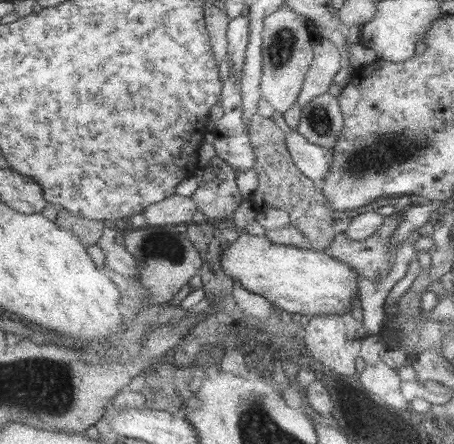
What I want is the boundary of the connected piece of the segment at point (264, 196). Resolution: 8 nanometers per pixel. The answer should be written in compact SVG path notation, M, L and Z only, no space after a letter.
M256 114L252 118L249 132L258 159L254 169L260 184L253 192L253 208L256 211L281 209L290 212L291 224L308 236L313 249L325 252L338 234L333 231L336 223L334 210L324 194L322 185L301 172L289 152L288 134L283 132L273 119Z

